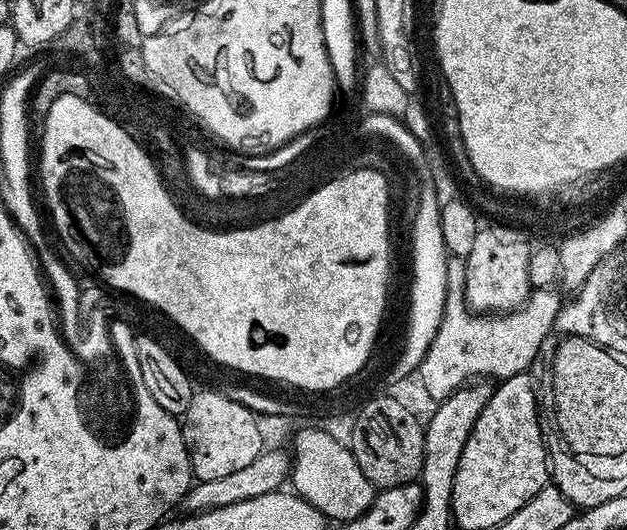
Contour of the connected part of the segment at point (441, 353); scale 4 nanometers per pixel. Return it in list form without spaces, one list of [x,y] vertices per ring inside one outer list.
[[[449,260],[444,314],[419,367],[427,390],[438,402],[445,401],[454,390],[473,379],[503,379],[528,373],[542,353],[537,345],[528,345],[528,313],[540,313],[544,309],[544,301],[540,301],[544,289],[532,289],[528,300],[511,313],[477,313],[469,310],[464,298],[465,268],[463,260]]]

